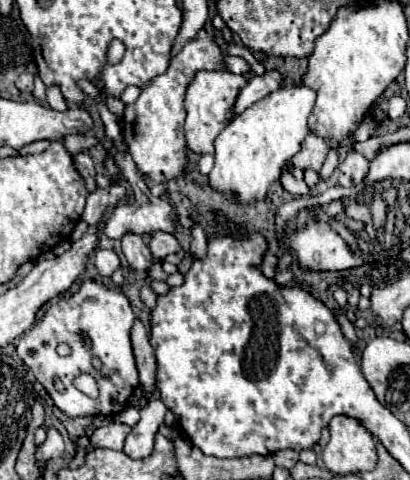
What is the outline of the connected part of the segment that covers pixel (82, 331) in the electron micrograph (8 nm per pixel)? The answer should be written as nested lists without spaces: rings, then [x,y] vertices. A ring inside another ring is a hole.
[[[83,279],[79,289],[65,297],[55,297],[49,303],[43,319],[39,319],[29,331],[25,331],[17,339],[17,355],[21,361],[33,371],[35,379],[47,389],[55,407],[61,409],[67,417],[113,417],[127,407],[133,391],[139,387],[139,375],[135,367],[135,357],[131,351],[129,329],[133,325],[133,311],[129,299],[123,295],[119,287],[105,285],[97,279]],[[85,335],[89,343],[81,339]],[[59,343],[67,343],[71,347],[69,357],[57,357],[55,347]],[[91,357],[99,357],[103,361],[103,369],[97,371],[91,367]],[[89,373],[99,387],[99,397],[89,399],[75,385],[75,377]],[[55,377],[65,385],[65,393],[57,393],[53,387]]]

